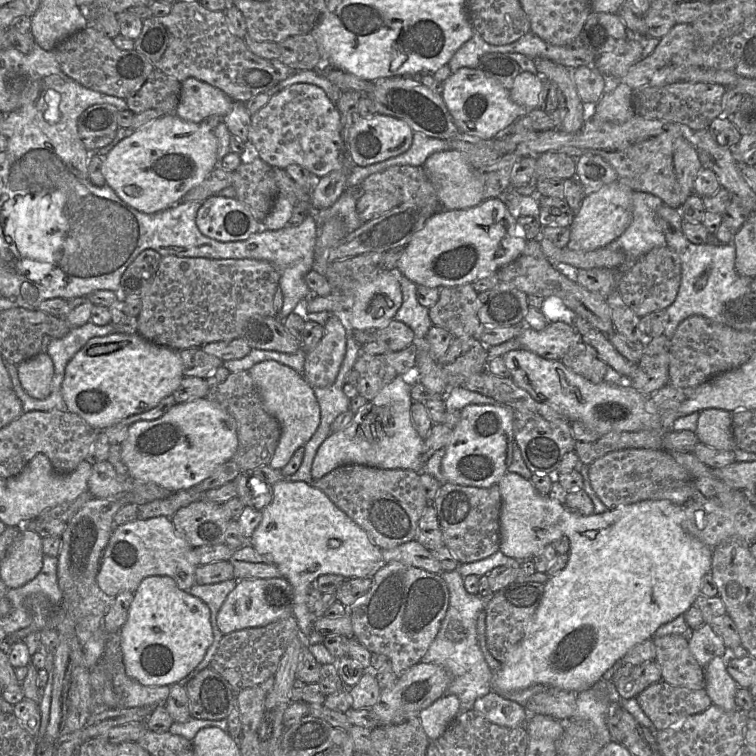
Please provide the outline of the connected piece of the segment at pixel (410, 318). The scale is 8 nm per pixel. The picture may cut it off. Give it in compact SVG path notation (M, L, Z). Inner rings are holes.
M397 268L392 270L399 279L403 298L401 307L393 319L408 325L413 330L416 339L423 339L433 325L429 317L429 308L418 302L417 284L406 278Z

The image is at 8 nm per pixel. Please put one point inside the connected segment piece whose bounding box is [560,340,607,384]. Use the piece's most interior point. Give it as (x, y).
(582, 359)

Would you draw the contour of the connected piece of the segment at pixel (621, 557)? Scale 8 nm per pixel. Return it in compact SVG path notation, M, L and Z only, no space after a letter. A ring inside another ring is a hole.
M507 472L497 484L500 490L502 505L500 513L500 547L504 555L515 559L532 559L538 555L545 546L552 544L556 539L567 536L570 540L569 560L564 569L549 578L545 584L545 591L542 600L528 624L523 638L518 642L512 651L509 651L501 666L494 671L491 680L493 692L505 693L527 689L533 685L544 684L559 689L582 692L591 688L598 681L604 678L609 669L620 660L631 648L646 640L652 639L656 630L663 624L668 623L684 615L694 605L695 599L701 595L700 586L702 578L709 574L711 569L711 548L706 546L699 539L689 535L682 527L684 520L683 505L677 505L669 500L644 500L633 504L620 505L615 509L605 511L601 514L582 516L561 504L557 500L549 498L548 495L541 495L527 480L517 473Z

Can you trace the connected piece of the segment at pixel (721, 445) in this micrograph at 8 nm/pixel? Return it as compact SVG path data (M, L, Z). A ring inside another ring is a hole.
M709 408L699 412L696 434L699 442L718 450L734 451L732 413L723 409Z

